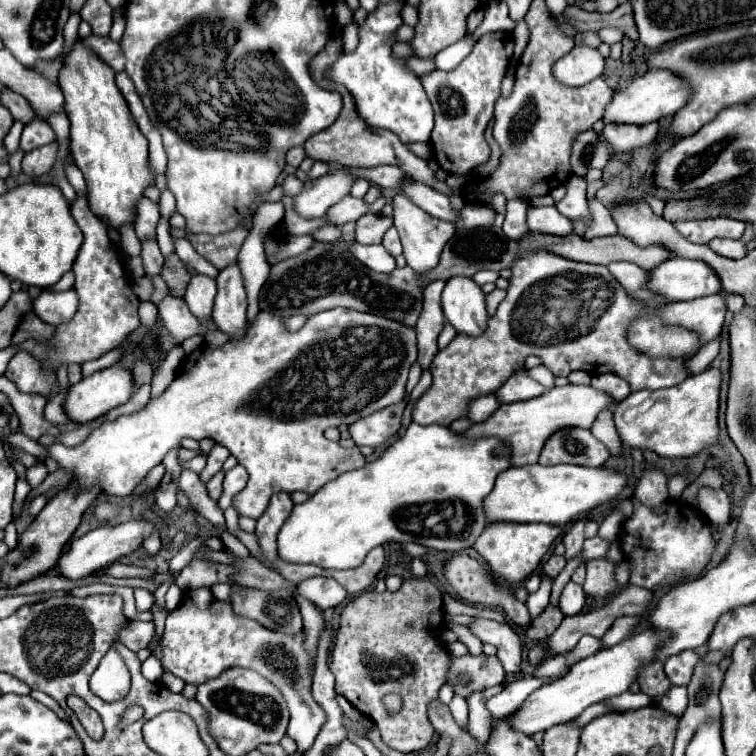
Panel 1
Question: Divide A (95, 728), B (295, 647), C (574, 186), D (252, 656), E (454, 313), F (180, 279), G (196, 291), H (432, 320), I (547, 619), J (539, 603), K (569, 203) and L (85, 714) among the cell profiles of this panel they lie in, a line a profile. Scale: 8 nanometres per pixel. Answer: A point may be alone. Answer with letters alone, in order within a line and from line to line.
A L
B D
C K
E
F
G
H
I
J

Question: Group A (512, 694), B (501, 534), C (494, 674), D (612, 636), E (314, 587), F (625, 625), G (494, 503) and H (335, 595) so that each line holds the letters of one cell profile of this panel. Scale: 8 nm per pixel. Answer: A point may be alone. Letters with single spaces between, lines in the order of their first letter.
A
B
C
D F
E H
G

